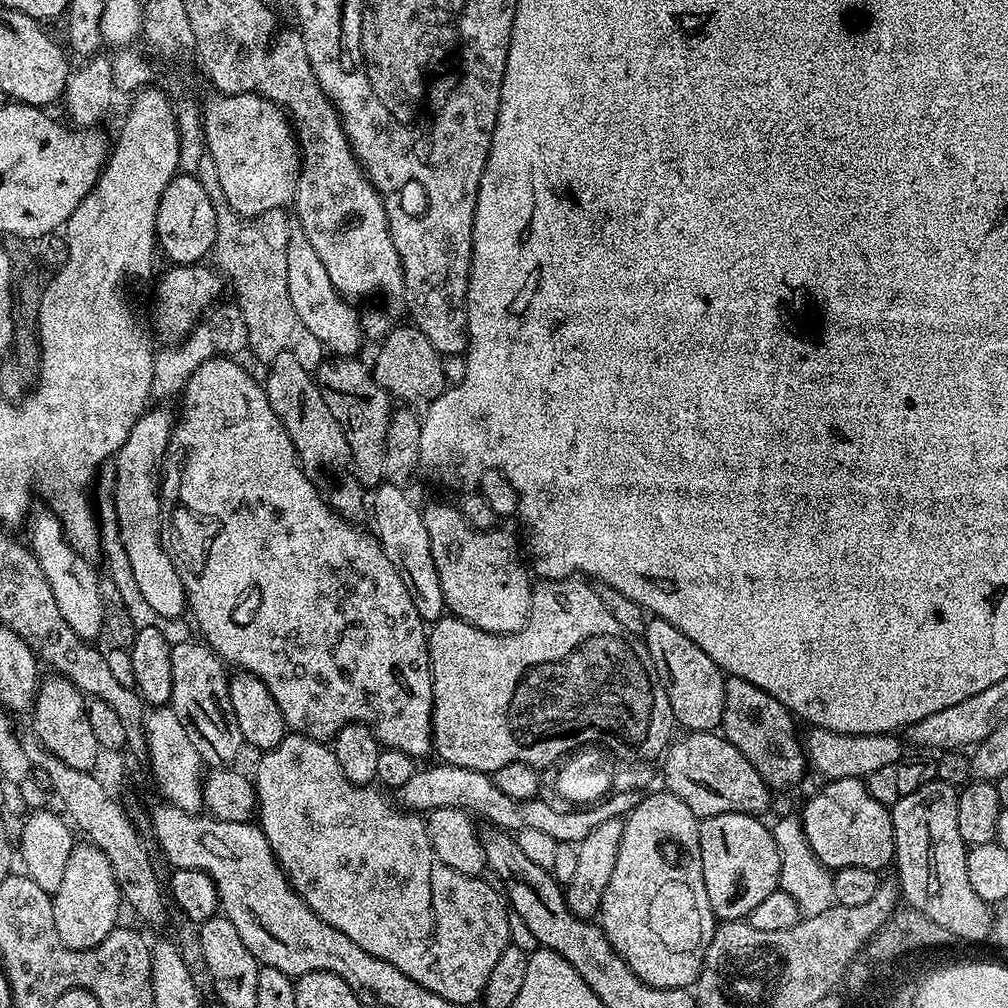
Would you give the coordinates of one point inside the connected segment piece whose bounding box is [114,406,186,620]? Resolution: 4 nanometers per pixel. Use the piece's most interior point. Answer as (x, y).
(138, 466)

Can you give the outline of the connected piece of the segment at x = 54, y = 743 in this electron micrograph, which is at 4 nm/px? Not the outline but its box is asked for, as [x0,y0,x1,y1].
[30,674,101,772]

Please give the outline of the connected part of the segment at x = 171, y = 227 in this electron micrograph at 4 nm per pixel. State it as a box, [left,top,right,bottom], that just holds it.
[156,174,216,265]

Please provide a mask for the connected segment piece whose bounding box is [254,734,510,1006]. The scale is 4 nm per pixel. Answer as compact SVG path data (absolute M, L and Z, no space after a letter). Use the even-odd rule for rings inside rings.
M299 734L285 735L284 741L276 748L272 748L259 757L260 761L256 764L256 776L254 775L254 787L256 789L256 807L258 809L258 823L260 828L266 834L266 842L270 842L270 850L276 856L276 861L280 863L280 868L284 871L288 881L292 884L293 890L302 897L306 902L306 906L310 906L310 910L314 914L318 914L318 918L322 918L322 922L326 922L330 926L334 926L334 930L342 930L342 934L346 934L346 938L350 938L350 942L358 942L358 946L362 946L362 950L366 950L366 954L374 954L374 958L382 958L382 962L390 962L390 966L398 966L398 970L402 970L402 974L406 974L406 978L414 978L414 982L418 982L418 986L426 986L426 990L430 990L434 994L438 994L442 998L446 998L450 1002L458 1002L462 1006L468 1006L481 999L484 995L484 988L490 982L490 974L494 970L494 966L498 966L498 958L502 958L502 954L510 946L508 940L508 916L510 920L510 912L506 907L506 900L499 891L495 892L490 885L480 876L467 876L458 870L454 870L450 866L446 866L446 862L442 862L442 858L438 858L438 854L434 854L434 846L432 839L428 836L428 826L423 815L417 814L411 810L405 810L400 807L399 803L387 800L385 793L376 786L365 786L363 784L352 784L350 778L346 778L346 774L342 774L342 766L338 766L335 751L327 743L311 740L308 736Z

